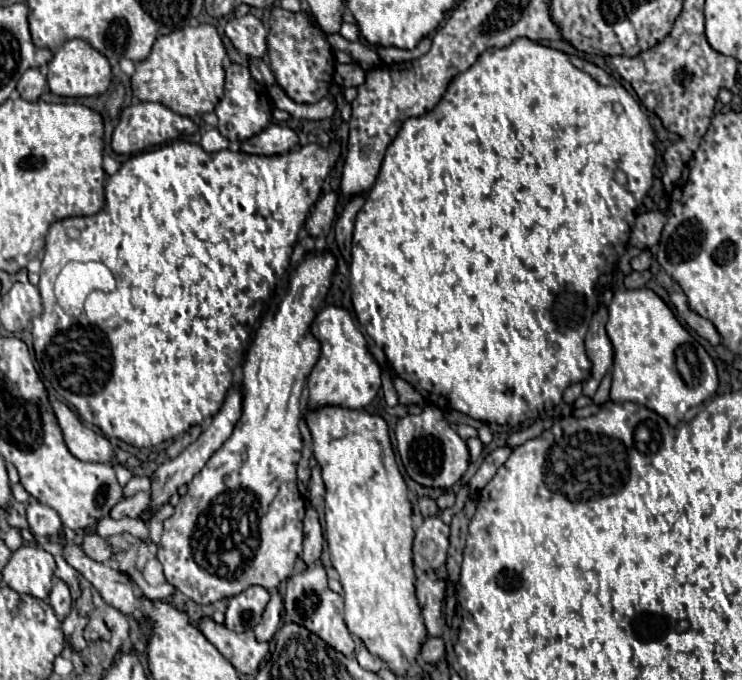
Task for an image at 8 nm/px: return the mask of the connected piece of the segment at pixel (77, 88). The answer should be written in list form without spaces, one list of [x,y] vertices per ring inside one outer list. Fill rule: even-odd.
[[[68,40],[48,62],[48,86],[52,94],[58,96],[70,96],[70,98],[82,98],[82,96],[98,96],[104,94],[110,86],[112,72],[110,64],[104,54],[100,54],[96,48],[92,48],[86,40]]]

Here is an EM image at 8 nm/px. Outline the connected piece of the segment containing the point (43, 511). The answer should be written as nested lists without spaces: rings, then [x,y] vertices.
[[[28,500],[26,518],[34,536],[56,536],[62,528],[58,512],[38,500]]]

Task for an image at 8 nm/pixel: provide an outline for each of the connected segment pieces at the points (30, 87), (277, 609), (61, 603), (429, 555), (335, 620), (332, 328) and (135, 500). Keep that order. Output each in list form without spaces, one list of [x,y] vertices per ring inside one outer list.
[[[38,68],[26,70],[22,74],[22,78],[18,80],[18,92],[20,92],[20,96],[24,100],[30,100],[30,102],[38,100],[40,94],[44,92],[44,88],[46,88],[46,78],[40,74]]]
[[[274,590],[274,592],[270,592],[270,602],[262,614],[262,622],[254,630],[258,634],[258,640],[262,640],[262,642],[272,640],[272,636],[280,628],[280,612],[282,612],[282,596],[278,590]]]
[[[58,580],[58,582],[54,584],[54,588],[52,588],[52,592],[50,592],[48,598],[50,598],[50,606],[52,606],[52,610],[56,612],[58,620],[62,622],[62,620],[68,616],[70,608],[72,608],[72,598],[70,598],[70,590],[68,590],[68,586],[66,586],[62,580]]]
[[[428,516],[416,528],[414,536],[414,568],[416,572],[434,574],[446,562],[450,528],[440,520],[440,516]]]
[[[322,564],[308,566],[304,572],[298,572],[288,580],[286,596],[284,596],[284,612],[290,622],[308,628],[310,632],[320,636],[326,644],[330,644],[334,650],[342,652],[344,656],[352,656],[354,640],[344,622],[344,600],[340,594],[328,588],[326,568]]]
[[[326,306],[312,324],[312,334],[320,340],[322,352],[316,366],[310,372],[310,400],[308,410],[318,406],[344,406],[344,408],[364,408],[368,406],[380,390],[382,370],[368,350],[364,334],[358,330],[350,312],[340,306]]]
[[[136,492],[134,496],[122,500],[118,506],[114,506],[114,510],[110,512],[110,518],[114,518],[114,520],[120,520],[124,516],[140,518],[144,512],[148,512],[148,508],[150,508],[150,494]]]

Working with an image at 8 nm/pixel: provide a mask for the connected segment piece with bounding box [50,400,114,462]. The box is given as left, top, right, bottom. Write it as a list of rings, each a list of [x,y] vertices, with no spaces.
[[[50,400],[50,406],[56,414],[58,426],[64,434],[64,442],[68,450],[82,462],[110,462],[114,458],[114,450],[110,442],[86,428],[80,418],[60,400]]]

